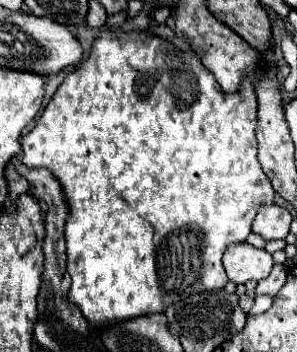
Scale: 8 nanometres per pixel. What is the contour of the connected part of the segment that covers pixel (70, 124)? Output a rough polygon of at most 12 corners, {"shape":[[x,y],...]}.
{"shape":[[101,32],[27,168],[99,330],[229,282],[257,94]]}

